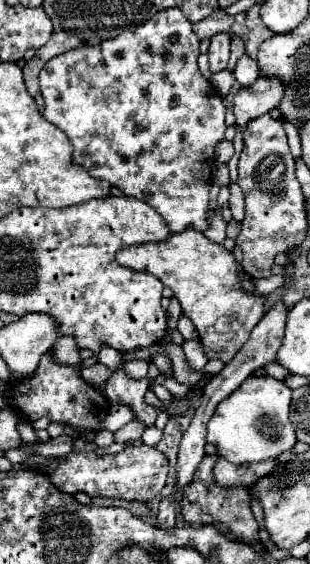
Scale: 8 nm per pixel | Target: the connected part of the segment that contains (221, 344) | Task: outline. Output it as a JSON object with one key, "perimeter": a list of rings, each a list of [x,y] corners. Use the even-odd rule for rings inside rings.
{"perimeter":[[[185,230],[183,234],[171,234],[169,240],[159,244],[149,242],[119,250],[117,262],[157,276],[163,286],[173,290],[183,314],[197,326],[207,358],[217,358],[229,364],[265,314],[265,296],[255,296],[241,288],[235,254],[225,250],[221,244],[207,240],[203,232]]]}

